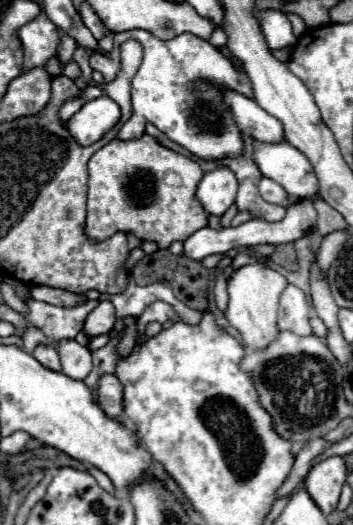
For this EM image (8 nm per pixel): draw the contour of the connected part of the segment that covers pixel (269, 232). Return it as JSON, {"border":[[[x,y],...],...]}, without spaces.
{"border":[[[294,202],[288,206],[286,218],[276,222],[276,224],[268,224],[264,220],[248,220],[240,226],[230,226],[230,228],[200,228],[196,230],[186,242],[184,242],[184,252],[182,256],[190,258],[190,260],[204,260],[210,254],[226,254],[232,248],[244,248],[244,246],[258,246],[258,244],[284,244],[284,242],[294,242],[302,236],[306,236],[308,232],[312,232],[312,228],[316,226],[316,210],[312,202]]]}

